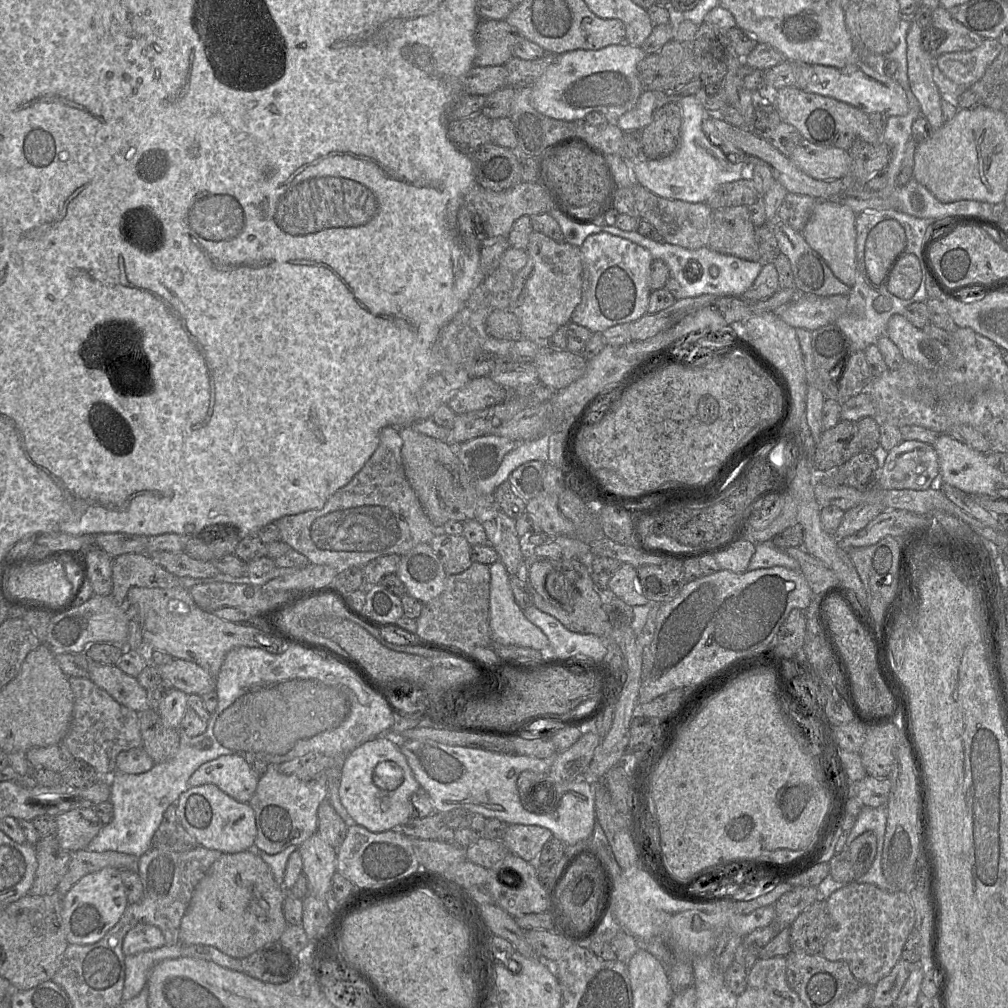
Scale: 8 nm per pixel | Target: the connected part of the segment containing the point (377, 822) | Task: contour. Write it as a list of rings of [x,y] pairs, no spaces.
[[[380,736],[362,744],[346,757],[342,767],[339,786],[341,803],[356,825],[371,832],[398,829],[413,817],[411,797],[421,787],[397,739]]]

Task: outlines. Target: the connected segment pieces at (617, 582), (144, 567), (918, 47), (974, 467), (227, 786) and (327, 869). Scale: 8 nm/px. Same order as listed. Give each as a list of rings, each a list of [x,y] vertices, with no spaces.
[[[622,563],[608,582],[609,590],[631,607],[646,605],[649,600],[641,592],[637,569]]]
[[[128,553],[115,557],[112,563],[112,581],[110,595],[117,604],[125,602],[127,593],[133,587],[183,587],[178,577],[157,564],[146,553]]]
[[[911,19],[906,36],[908,79],[911,90],[920,105],[924,116],[933,130],[944,124],[941,95],[933,78],[934,59],[922,47],[923,29]]]
[[[940,433],[933,444],[939,460],[940,476],[943,481],[968,494],[988,494],[997,490],[997,473],[988,462],[987,455],[953,438]]]
[[[222,755],[201,765],[190,777],[189,787],[214,784],[238,802],[249,803],[259,777],[242,755]]]
[[[317,833],[298,848],[307,878],[308,894],[318,898],[330,897],[332,877],[337,871],[337,849],[325,842]]]

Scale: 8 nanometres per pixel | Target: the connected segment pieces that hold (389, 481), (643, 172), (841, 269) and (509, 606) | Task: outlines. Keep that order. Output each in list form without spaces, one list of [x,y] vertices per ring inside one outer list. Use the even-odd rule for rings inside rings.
[[[382,428],[378,446],[363,468],[348,484],[338,489],[323,508],[287,515],[275,522],[280,531],[280,540],[305,555],[311,564],[326,565],[338,572],[352,567],[363,568],[372,560],[388,554],[403,555],[420,543],[429,544],[436,534],[435,526],[425,514],[405,475],[401,456],[402,444],[399,428]]]
[[[694,96],[678,100],[682,113],[680,144],[671,155],[657,159],[640,159],[630,163],[630,172],[637,184],[666,199],[689,203],[706,203],[710,196],[725,183],[749,178],[750,167],[730,159],[725,152],[710,142],[702,129],[702,122],[708,112]]]
[[[818,200],[801,233],[805,241],[824,259],[833,274],[852,287],[856,281],[857,269],[856,213],[839,202]]]
[[[498,560],[490,568],[489,624],[492,642],[502,645],[529,647],[549,654],[549,641],[542,630],[530,622],[516,603],[511,586],[510,575]]]

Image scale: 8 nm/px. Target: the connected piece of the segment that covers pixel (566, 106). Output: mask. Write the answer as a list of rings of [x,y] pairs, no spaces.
[[[628,43],[610,45],[599,50],[573,50],[557,55],[532,85],[531,104],[541,114],[557,120],[583,122],[589,113],[599,112],[607,118],[609,124],[616,125],[619,117],[636,105],[644,91],[638,75],[638,65],[646,56],[642,47]]]

